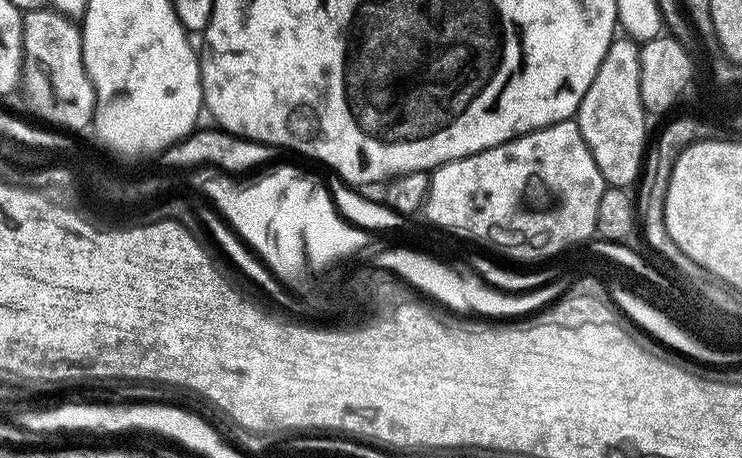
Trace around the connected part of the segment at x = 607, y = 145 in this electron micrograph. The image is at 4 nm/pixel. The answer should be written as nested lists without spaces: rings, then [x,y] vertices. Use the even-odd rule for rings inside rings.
[[[613,39],[608,47],[606,58],[602,58],[594,74],[594,82],[590,82],[574,117],[578,130],[602,174],[605,185],[613,188],[631,189],[633,187],[632,183],[640,176],[640,163],[644,160],[644,143],[648,140],[649,117],[644,111],[644,103],[640,94],[640,50],[641,45],[635,40]]]

